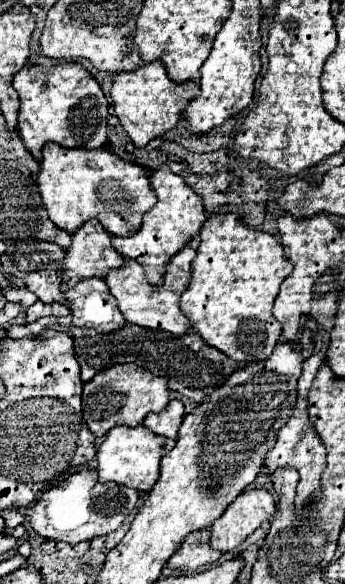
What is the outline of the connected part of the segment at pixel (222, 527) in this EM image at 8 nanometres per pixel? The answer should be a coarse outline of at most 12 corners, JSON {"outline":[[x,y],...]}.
{"outline":[[266,489],[244,491],[210,527],[212,549],[236,549],[276,511]]}

